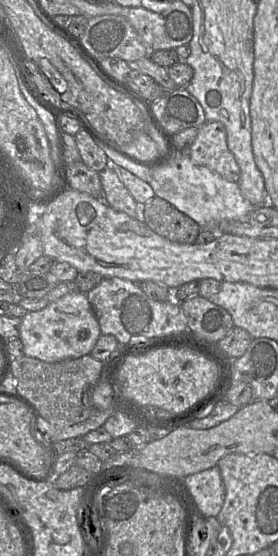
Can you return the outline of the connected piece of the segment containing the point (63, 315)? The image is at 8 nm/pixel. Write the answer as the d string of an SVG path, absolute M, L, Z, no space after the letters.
M73 290L42 310L28 312L22 318L19 333L24 355L48 363L89 355L101 336L101 329L86 294Z

